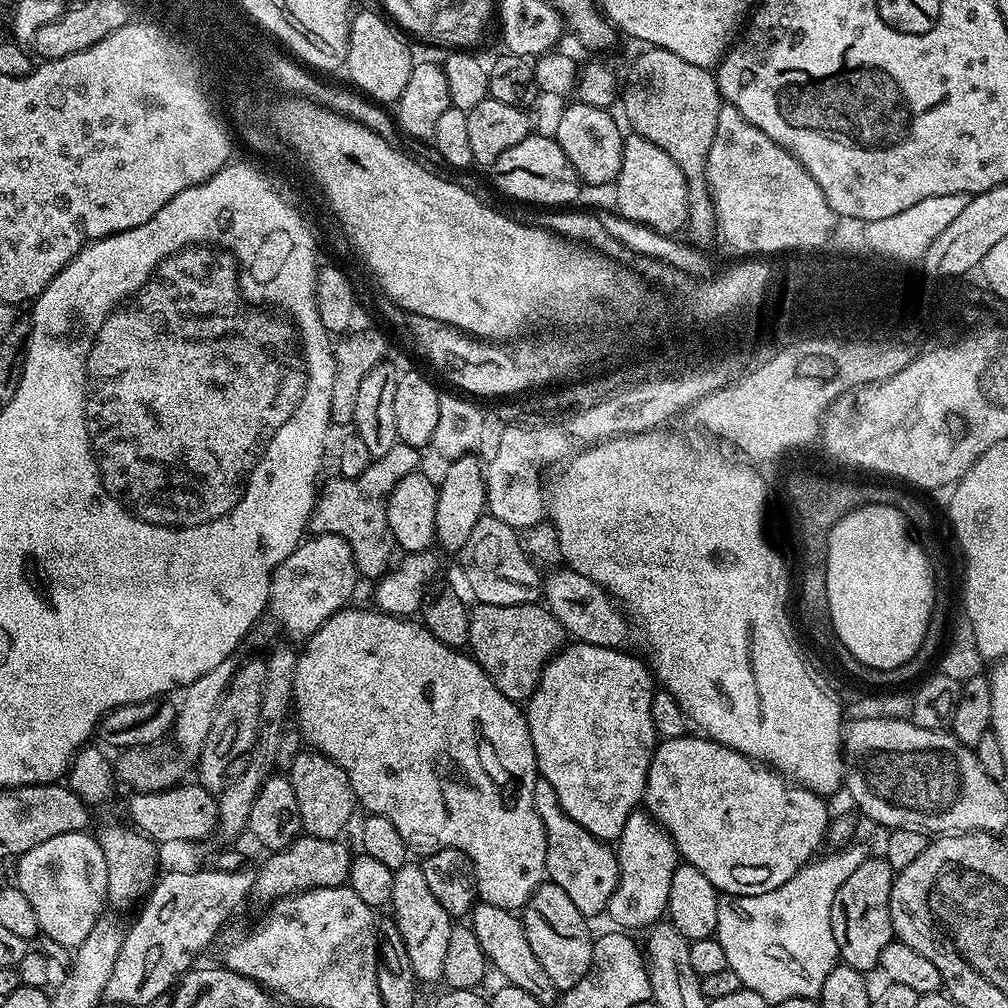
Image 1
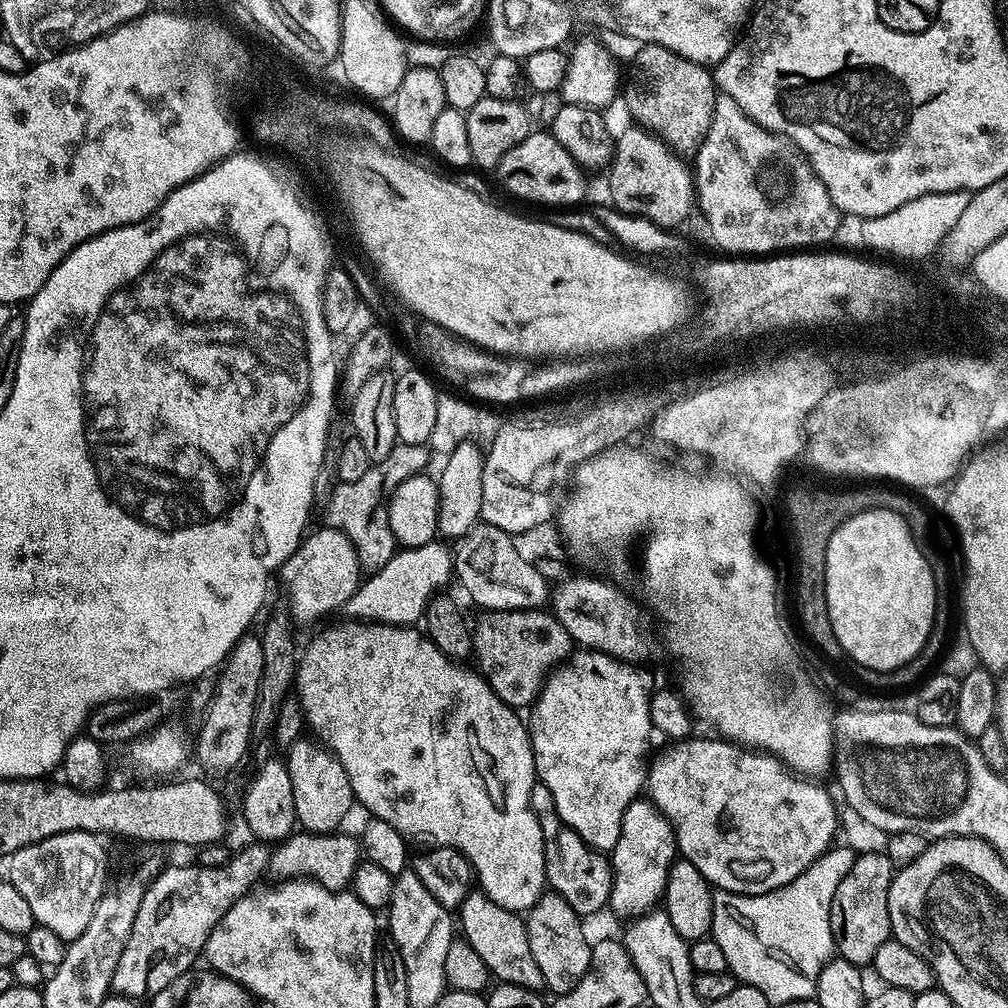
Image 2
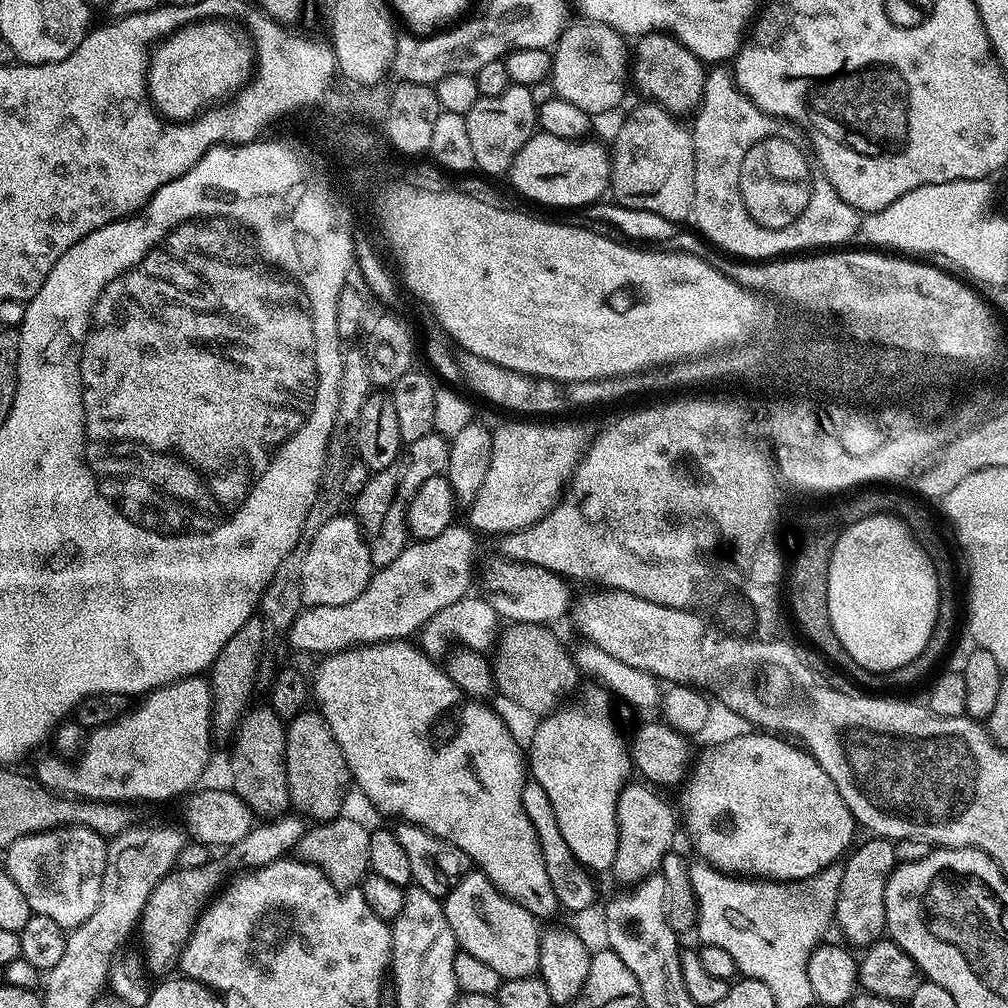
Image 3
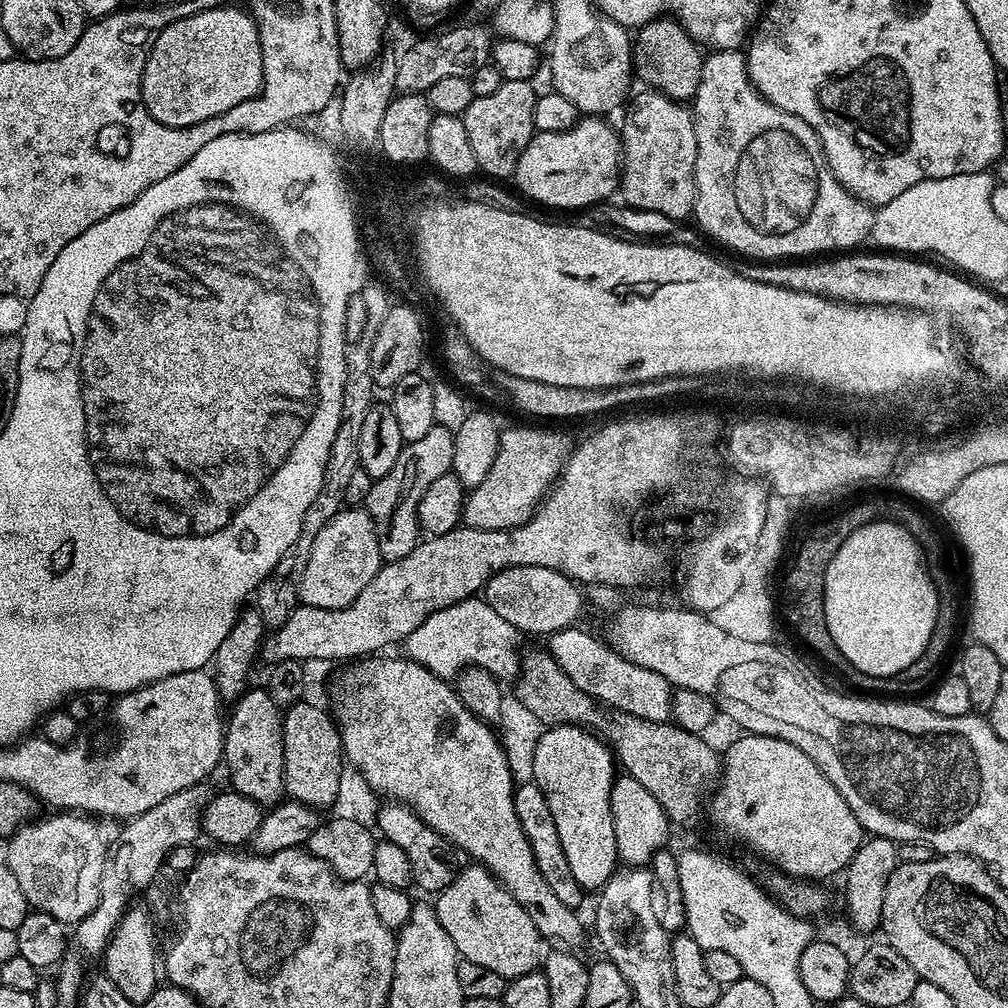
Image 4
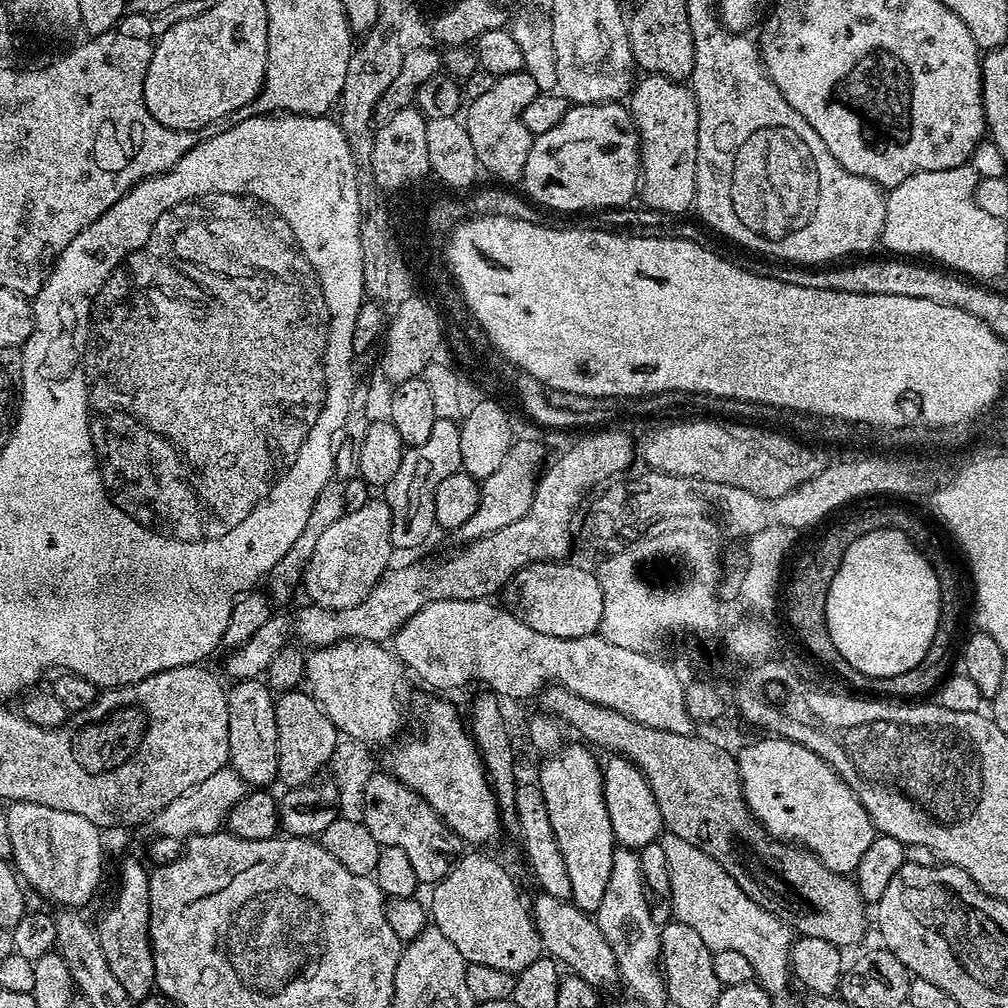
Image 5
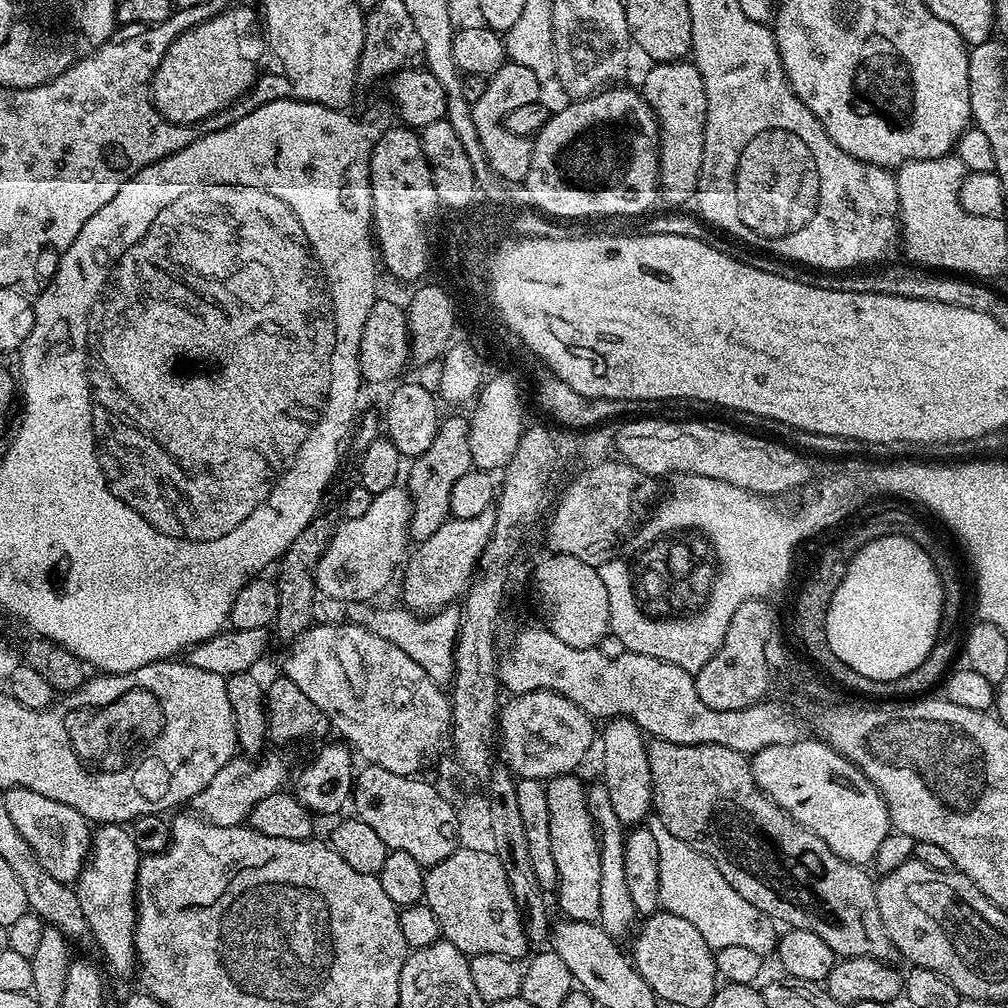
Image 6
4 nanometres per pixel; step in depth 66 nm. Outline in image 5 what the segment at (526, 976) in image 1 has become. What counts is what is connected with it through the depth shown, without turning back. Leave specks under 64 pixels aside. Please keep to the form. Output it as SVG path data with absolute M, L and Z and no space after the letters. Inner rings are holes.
M472 850L469 856L461 855L446 874L446 878L442 878L431 889L430 920L437 930L450 938L450 942L454 942L454 946L458 946L458 954L462 954L468 964L482 964L515 974L526 970L530 962L541 956L540 935L529 905L526 900L524 904L511 874L494 857L483 856L480 852L483 851Z

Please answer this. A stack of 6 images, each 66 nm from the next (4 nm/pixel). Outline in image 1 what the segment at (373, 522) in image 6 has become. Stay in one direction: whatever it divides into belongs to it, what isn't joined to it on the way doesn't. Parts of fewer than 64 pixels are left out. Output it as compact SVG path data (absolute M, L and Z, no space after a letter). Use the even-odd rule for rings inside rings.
M313 535L305 539L272 571L267 611L292 636L307 638L349 603L358 573L348 542L340 536Z

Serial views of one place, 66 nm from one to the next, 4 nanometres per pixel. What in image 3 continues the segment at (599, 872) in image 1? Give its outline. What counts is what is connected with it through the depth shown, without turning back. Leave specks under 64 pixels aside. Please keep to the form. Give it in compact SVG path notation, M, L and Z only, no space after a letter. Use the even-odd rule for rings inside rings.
M535 782L525 783L522 790L522 810L526 810L526 818L536 831L536 837L542 850L542 858L546 862L546 874L550 874L550 882L554 886L556 903L561 909L569 908L572 912L584 912L596 900L596 884L593 873L574 858L570 846L566 846L566 838L562 838L562 830L558 830L558 822L554 818L554 806L550 806L550 798L546 798L546 790Z

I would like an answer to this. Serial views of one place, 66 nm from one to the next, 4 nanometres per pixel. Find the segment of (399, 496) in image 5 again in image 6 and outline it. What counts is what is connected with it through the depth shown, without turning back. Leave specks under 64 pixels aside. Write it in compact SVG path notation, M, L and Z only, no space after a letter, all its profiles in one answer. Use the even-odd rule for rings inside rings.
M445 415L440 421L440 432L434 438L434 446L430 446L426 454L417 456L411 461L413 470L420 475L420 480L412 476L408 480L409 485L407 484L412 502L412 517L408 519L407 535L411 539L413 536L413 541L428 540L430 534L434 534L434 530L438 530L449 520L450 490L454 488L454 482L462 478L462 474L473 471L469 423L467 415Z

